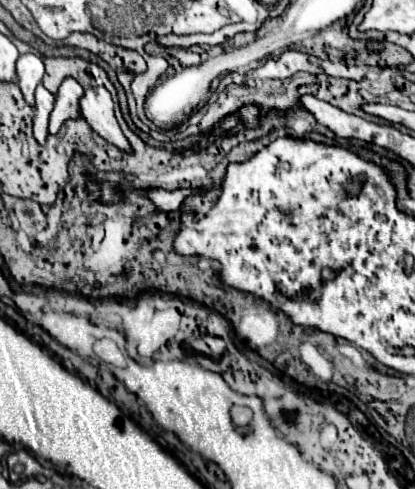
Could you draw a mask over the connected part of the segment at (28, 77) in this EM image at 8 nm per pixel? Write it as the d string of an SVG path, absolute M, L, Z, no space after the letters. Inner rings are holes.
M22 54L16 62L18 72L18 86L24 94L24 100L34 106L34 90L44 78L44 62L36 54Z

